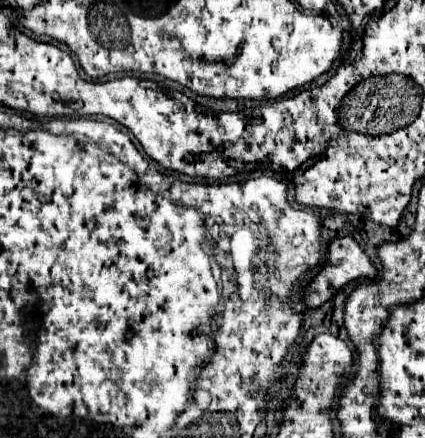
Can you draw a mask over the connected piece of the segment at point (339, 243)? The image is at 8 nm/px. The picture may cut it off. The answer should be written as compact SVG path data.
M338 237L328 247L328 265L306 289L306 305L320 307L356 279L374 279L376 267L352 237Z

